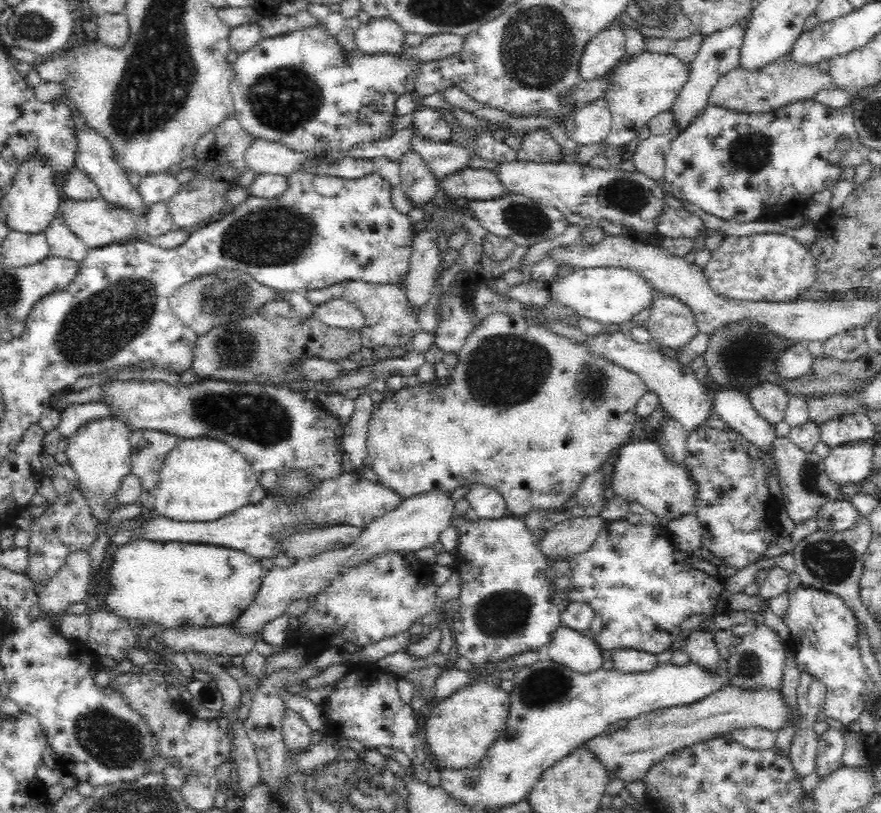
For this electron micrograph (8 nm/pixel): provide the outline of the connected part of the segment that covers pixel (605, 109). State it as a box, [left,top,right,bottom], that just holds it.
[563,97,613,145]

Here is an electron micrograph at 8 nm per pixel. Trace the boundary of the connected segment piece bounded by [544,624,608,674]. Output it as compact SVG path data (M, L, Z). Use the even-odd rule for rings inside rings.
M560 624L552 634L552 642L545 649L544 656L572 672L588 674L608 666L602 656L602 649L586 635Z

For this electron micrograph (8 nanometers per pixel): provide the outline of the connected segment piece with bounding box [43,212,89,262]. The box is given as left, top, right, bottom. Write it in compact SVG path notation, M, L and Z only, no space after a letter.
M56 213L49 225L43 230L46 237L50 255L76 259L82 262L89 251L86 243L66 225L64 213Z

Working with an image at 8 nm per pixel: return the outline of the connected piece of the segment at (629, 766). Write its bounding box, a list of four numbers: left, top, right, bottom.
[586,685,787,781]

